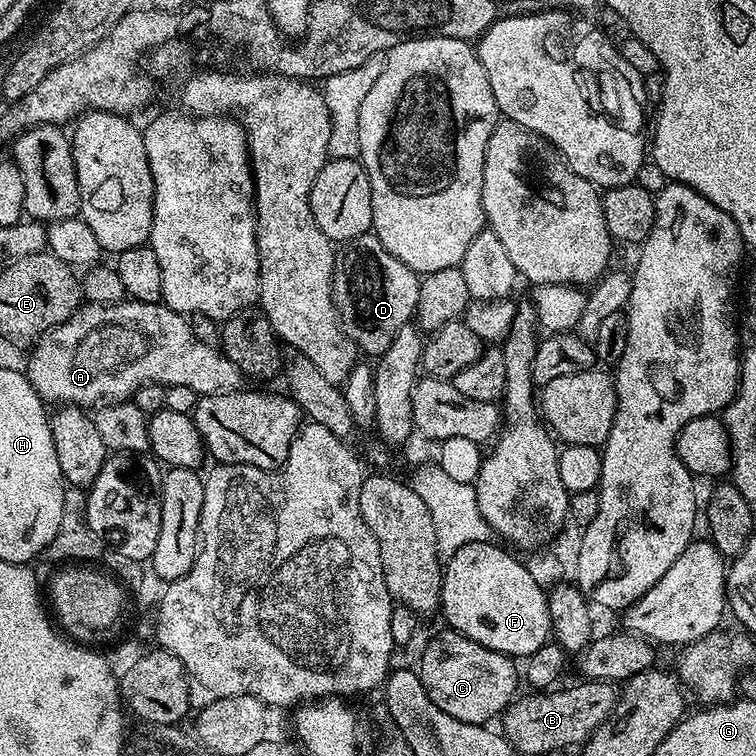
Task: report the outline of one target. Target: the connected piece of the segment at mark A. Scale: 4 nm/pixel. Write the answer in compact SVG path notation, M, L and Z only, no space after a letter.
M125 298L119 304L85 303L59 328L51 328L41 336L31 352L26 375L41 400L52 406L92 410L105 404L119 404L135 397L144 384L190 386L190 390L198 394L235 392L241 387L242 381L238 366L234 366L234 362L230 362L217 349L206 346L206 342L198 342L192 333L191 323L163 302L147 304Z

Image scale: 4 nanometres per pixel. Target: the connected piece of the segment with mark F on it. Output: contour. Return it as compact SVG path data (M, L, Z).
M488 540L470 542L462 546L462 550L447 557L440 581L439 611L444 612L444 620L448 623L445 625L451 631L462 634L490 650L498 650L513 658L527 658L534 654L534 650L549 643L552 623L548 613L548 598L545 589L538 582L534 582L534 578L530 578L530 570L523 559L515 560L507 547L492 543Z

